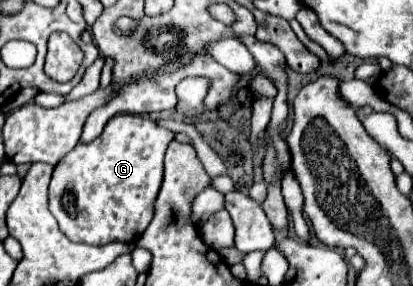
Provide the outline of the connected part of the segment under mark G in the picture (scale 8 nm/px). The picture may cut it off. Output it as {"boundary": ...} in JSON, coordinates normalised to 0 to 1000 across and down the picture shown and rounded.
{"boundary":[[[305,395],[266,416],[247,472],[223,500],[189,500],[131,584],[121,633],[121,738],[136,759],[150,815],[169,843],[208,857],[257,857],[271,843],[317,850],[329,839],[373,759],[373,703],[392,640],[397,535],[416,486],[421,465],[412,451],[397,451],[358,416],[339,416],[339,402]]]}

